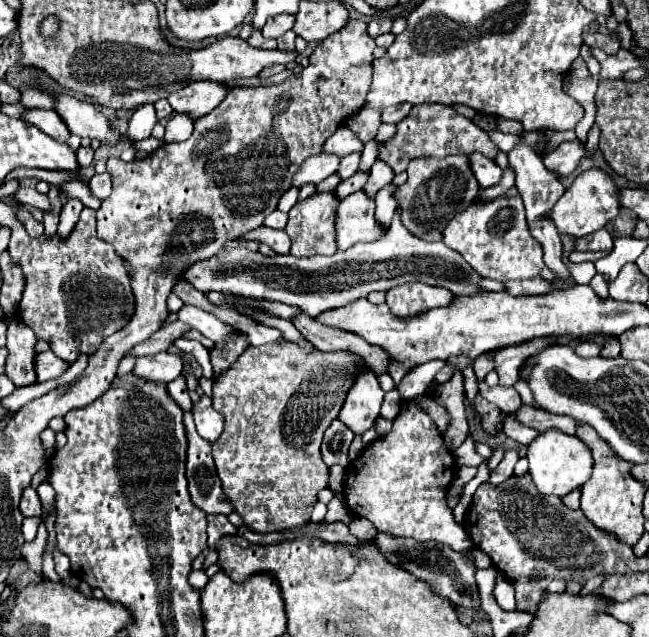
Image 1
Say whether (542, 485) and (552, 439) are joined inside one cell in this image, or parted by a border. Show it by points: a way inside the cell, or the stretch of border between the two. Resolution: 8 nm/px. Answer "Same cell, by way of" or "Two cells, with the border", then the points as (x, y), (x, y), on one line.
Same cell, by way of (546, 481), (548, 454)

